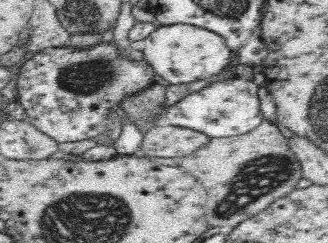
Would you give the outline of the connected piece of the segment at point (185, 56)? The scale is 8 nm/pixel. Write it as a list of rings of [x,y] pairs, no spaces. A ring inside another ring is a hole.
[[[186,24],[159,25],[145,41],[144,61],[169,84],[189,84],[217,77],[231,67],[233,60],[232,51],[224,39],[201,27]]]

